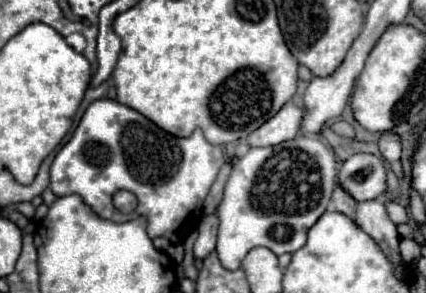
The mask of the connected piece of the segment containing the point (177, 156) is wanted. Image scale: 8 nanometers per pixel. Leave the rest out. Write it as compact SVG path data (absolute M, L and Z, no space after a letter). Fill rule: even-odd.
M101 98L89 104L71 140L57 152L51 166L51 190L55 192L55 196L67 196L67 194L83 196L83 200L101 218L107 218L113 222L127 222L137 216L145 216L149 238L165 236L171 242L179 242L187 232L191 232L195 220L199 222L203 214L203 200L223 164L225 164L223 148L209 144L201 130L195 130L189 138L177 138L161 130L159 126L155 126L137 110L117 100ZM117 190L129 190L137 196L139 204L131 214L113 212L113 194Z

